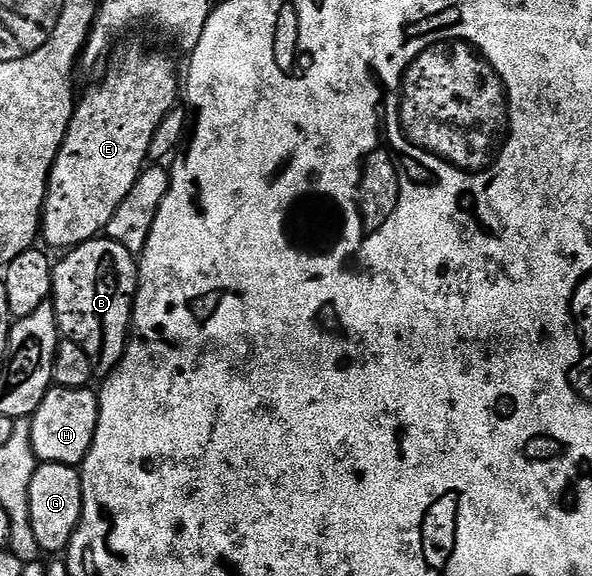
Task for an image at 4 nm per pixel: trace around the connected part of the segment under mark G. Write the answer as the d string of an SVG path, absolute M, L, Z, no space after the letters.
M40 463L33 470L32 480L28 483L28 504L36 546L41 552L67 552L72 534L76 531L76 526L82 517L83 500L84 490L77 468L57 463Z

